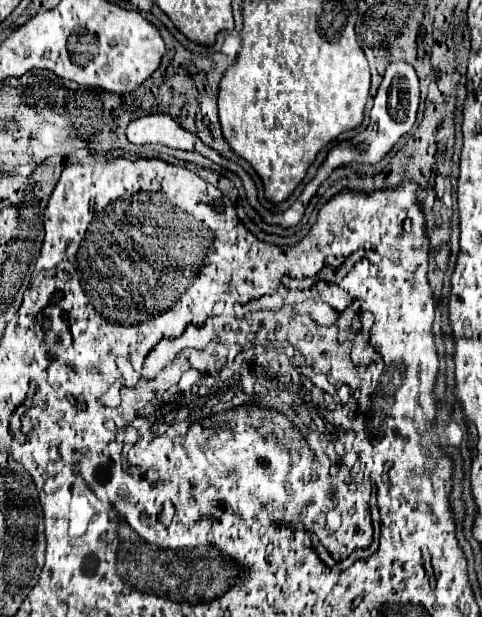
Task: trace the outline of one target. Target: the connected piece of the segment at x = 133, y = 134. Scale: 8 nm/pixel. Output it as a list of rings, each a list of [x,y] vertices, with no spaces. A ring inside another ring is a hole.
[[[155,113],[155,115],[133,119],[127,125],[125,135],[135,145],[159,143],[159,145],[183,149],[183,151],[193,151],[197,143],[197,135],[185,131],[175,119],[171,119],[165,113]]]

